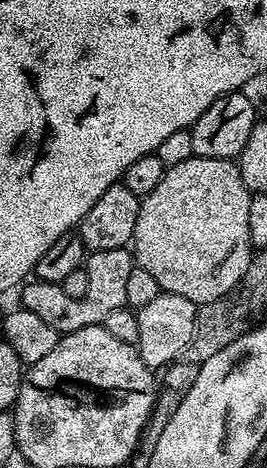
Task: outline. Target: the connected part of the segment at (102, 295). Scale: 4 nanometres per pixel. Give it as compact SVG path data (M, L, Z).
M128 247L91 252L86 259L86 270L90 277L90 289L86 289L86 297L75 299L65 293L58 283L47 283L33 278L19 288L19 306L42 317L42 321L46 321L46 325L50 325L50 329L54 329L61 336L69 335L71 331L103 324L107 315L114 313L114 309L125 306L126 284L133 265L134 256Z

